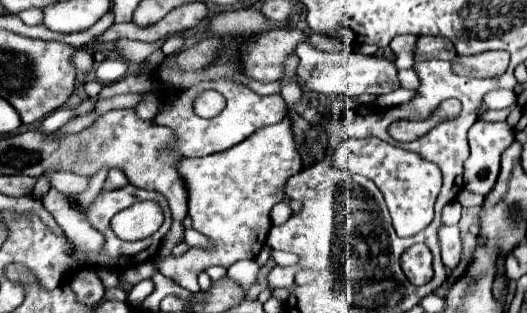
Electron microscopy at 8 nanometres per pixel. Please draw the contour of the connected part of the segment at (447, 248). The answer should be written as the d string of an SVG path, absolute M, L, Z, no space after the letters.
M441 227L439 229L439 241L441 241L441 257L445 267L455 269L461 263L461 237L459 227Z

